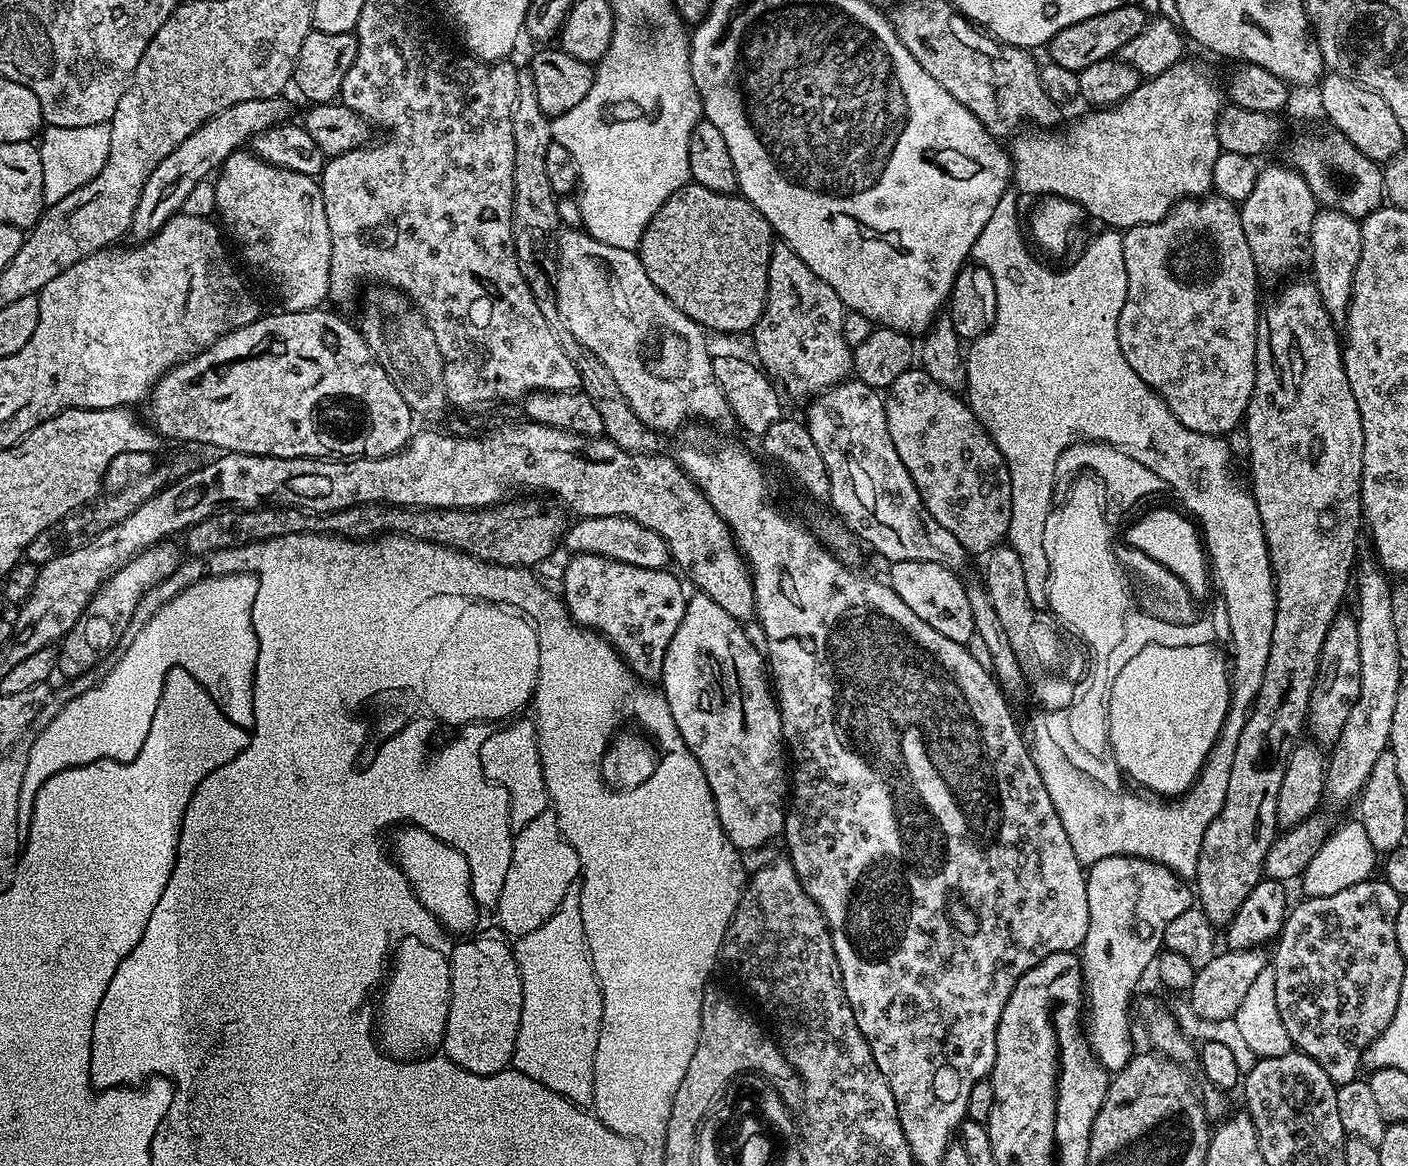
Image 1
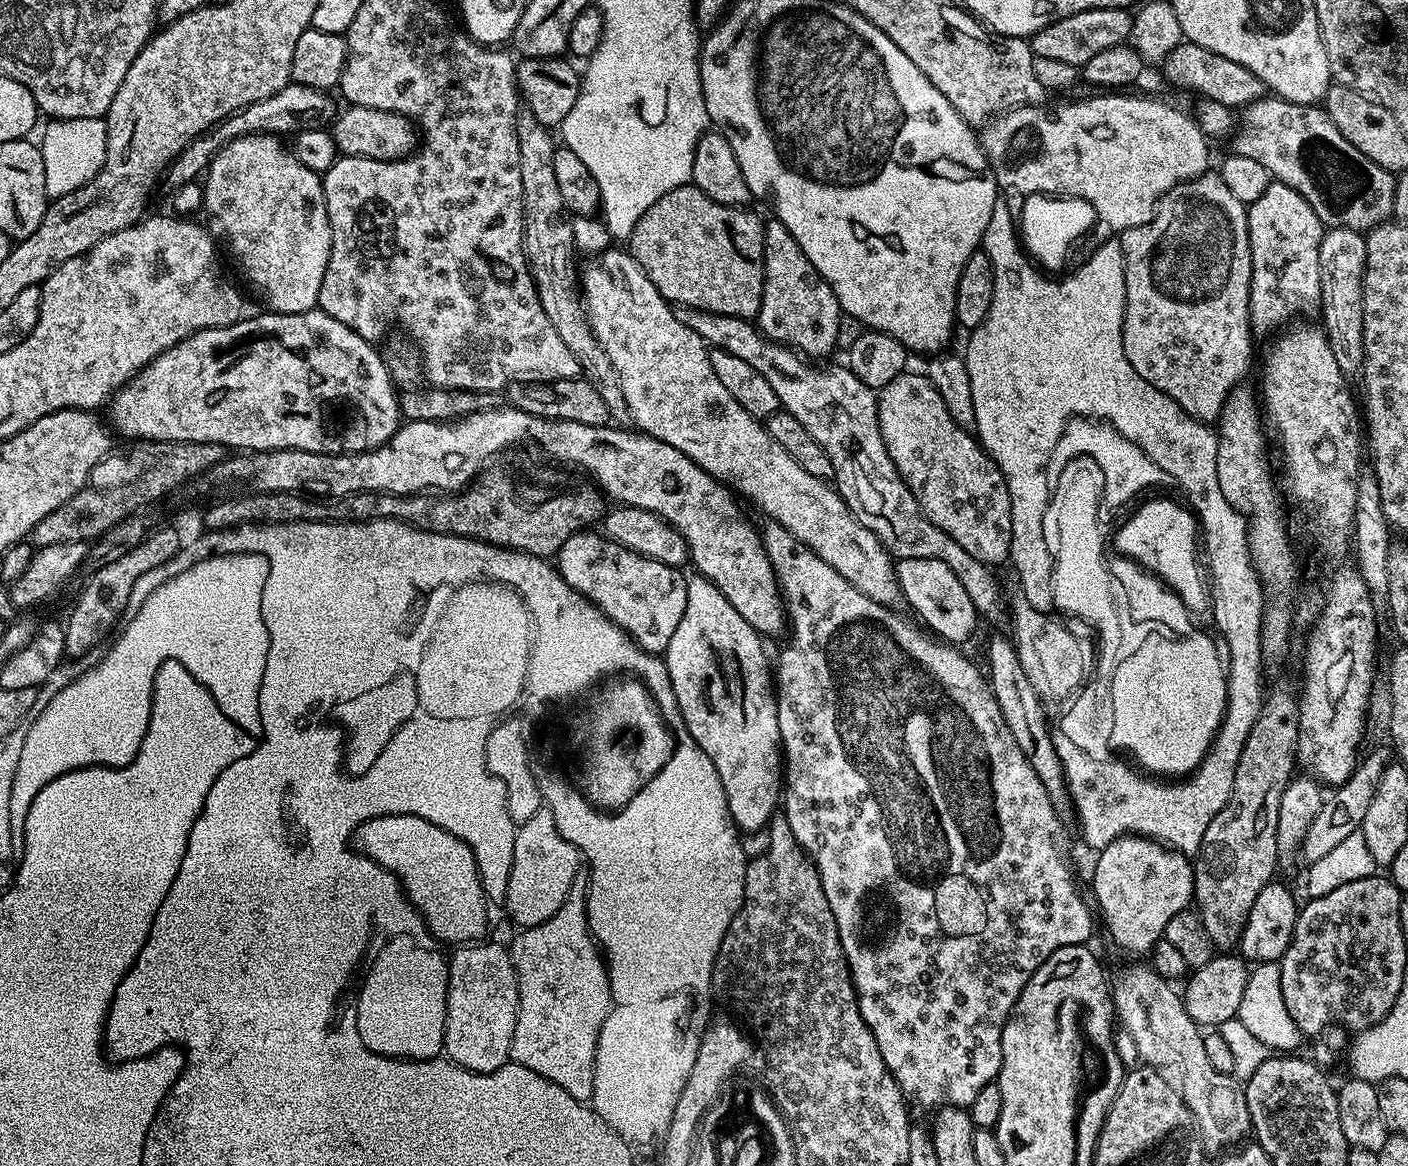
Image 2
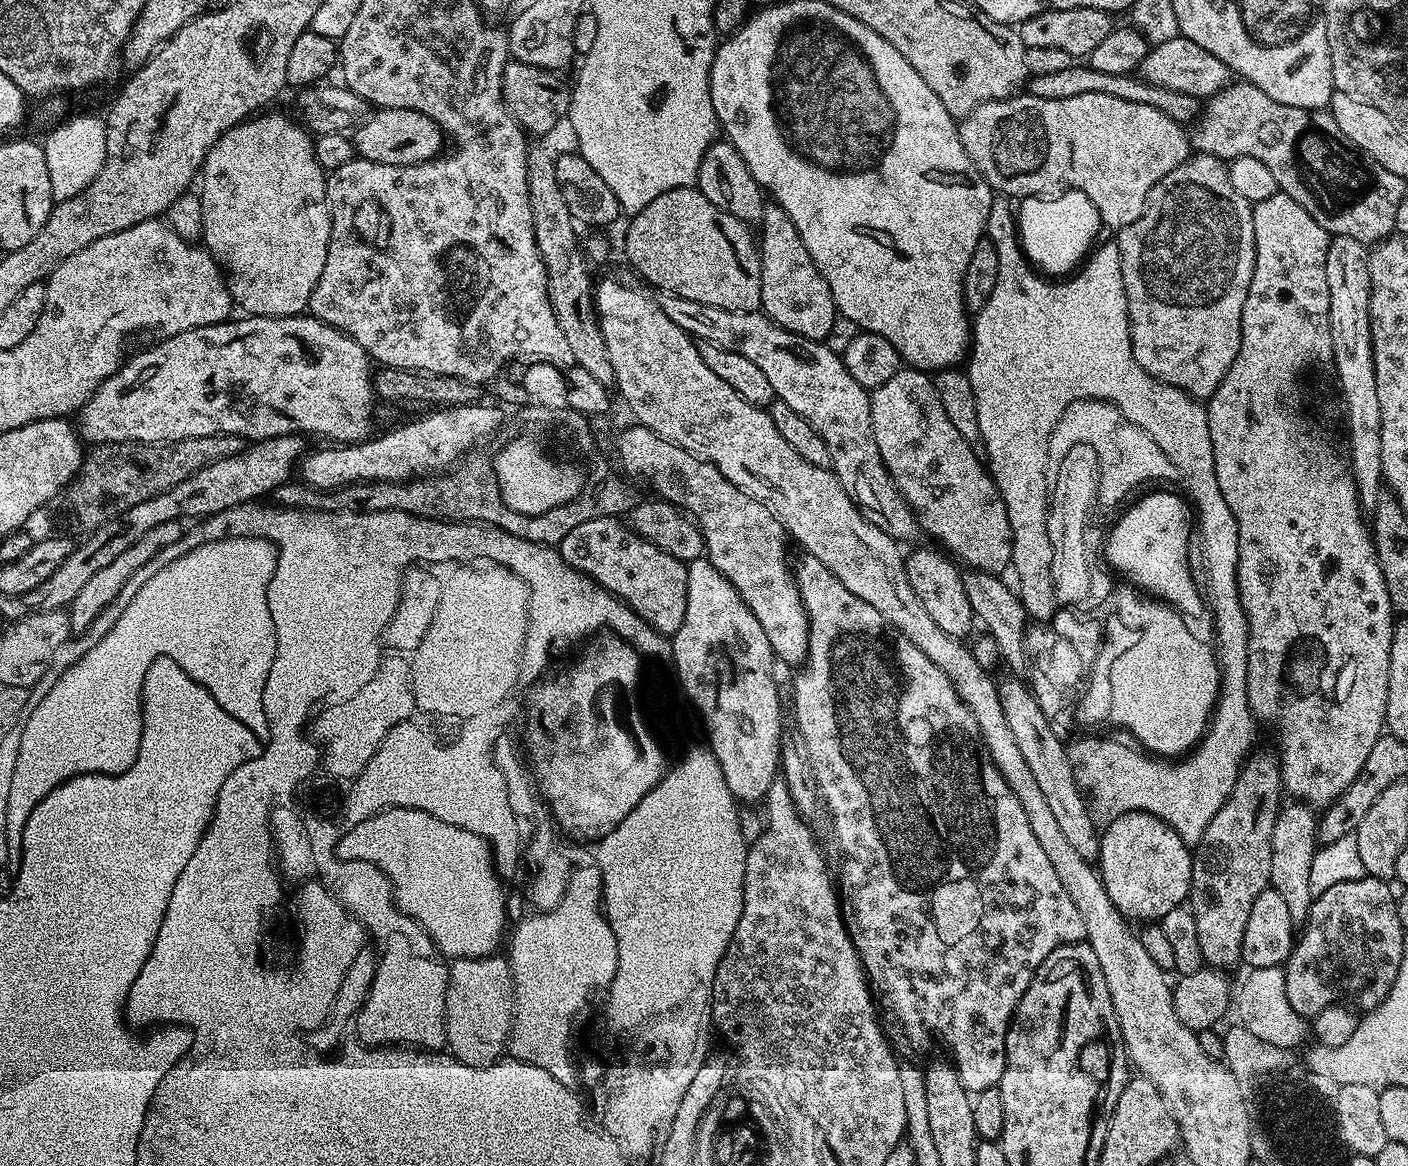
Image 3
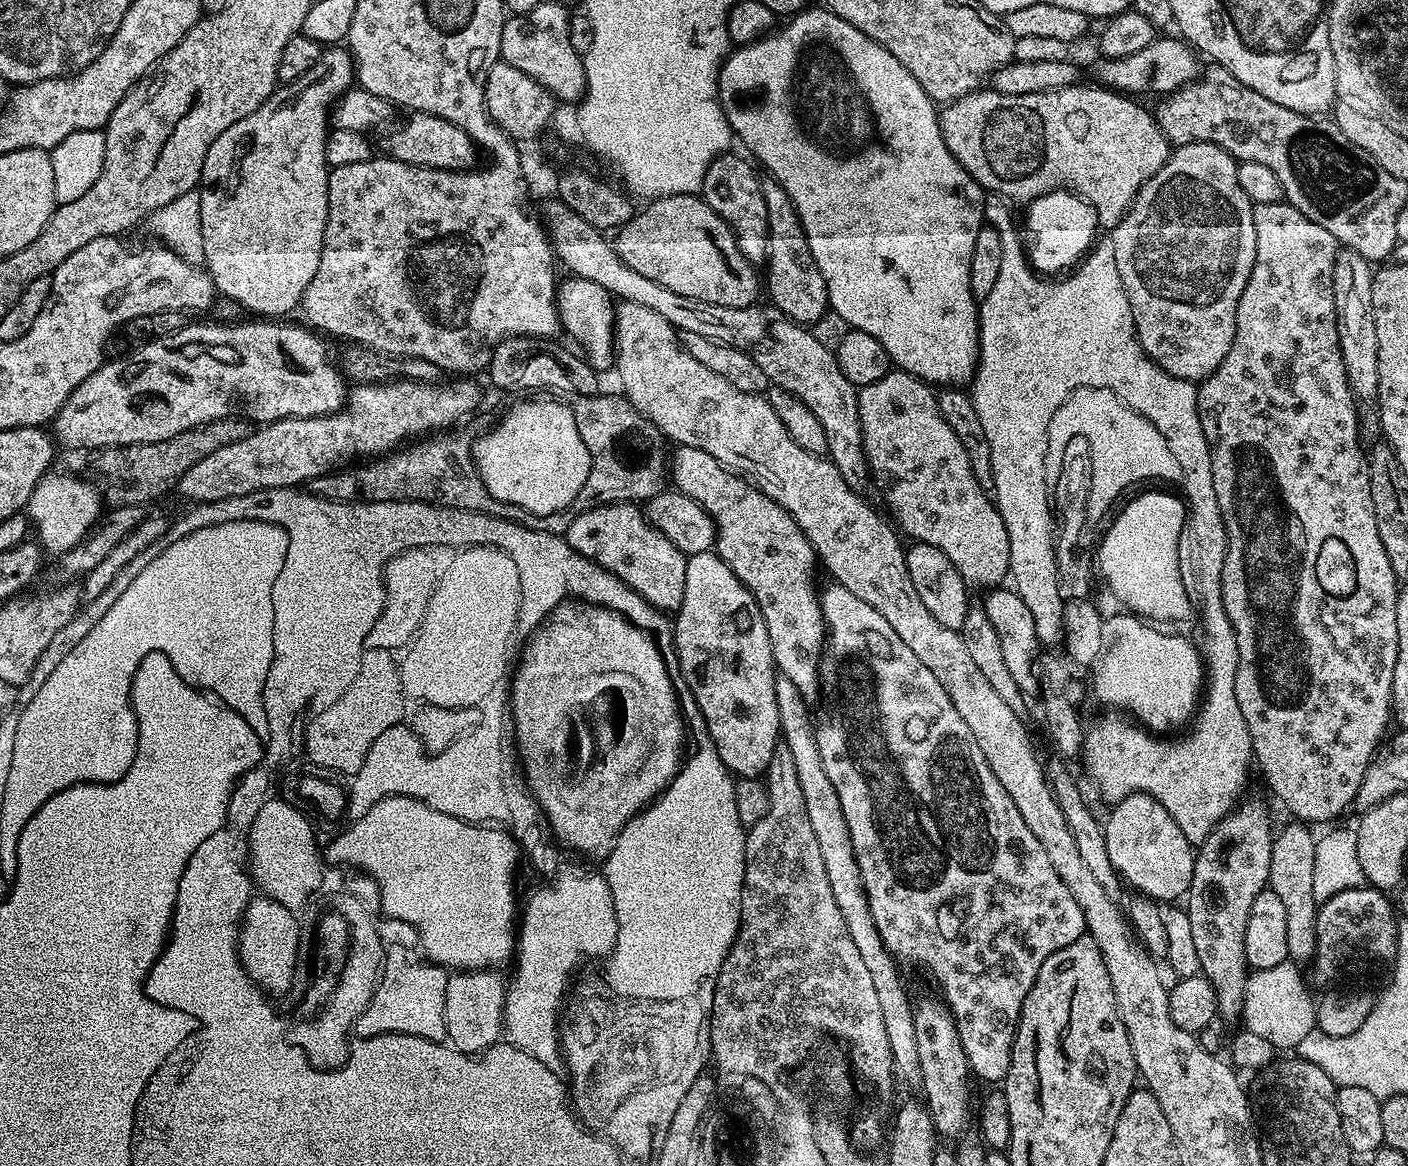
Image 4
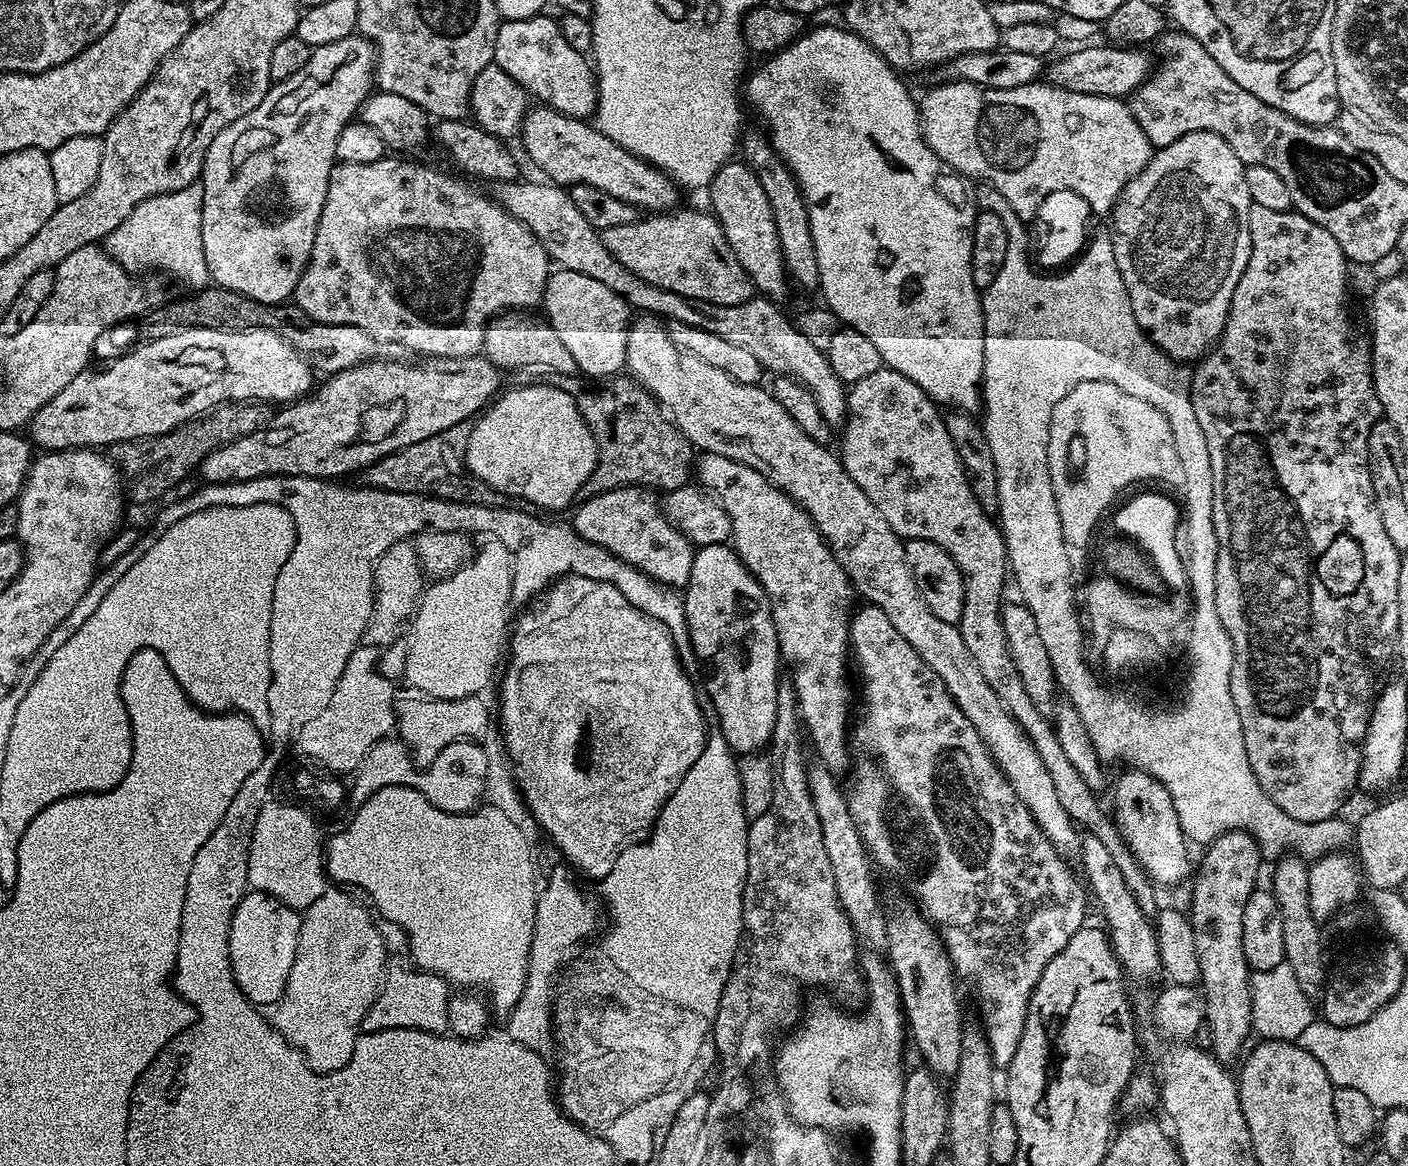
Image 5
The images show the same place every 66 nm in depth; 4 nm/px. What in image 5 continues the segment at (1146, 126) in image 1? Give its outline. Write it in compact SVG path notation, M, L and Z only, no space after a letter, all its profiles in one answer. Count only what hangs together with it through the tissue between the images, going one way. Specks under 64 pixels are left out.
M949 79L947 83L919 97L924 141L942 162L968 177L969 181L988 180L987 187L1000 192L1025 222L1037 219L1043 200L1055 191L1073 191L1086 200L1097 217L1107 217L1122 190L1152 158L1152 143L1124 100L1078 94L1055 88L1047 82L1018 86L1014 90L983 88L969 80Z

